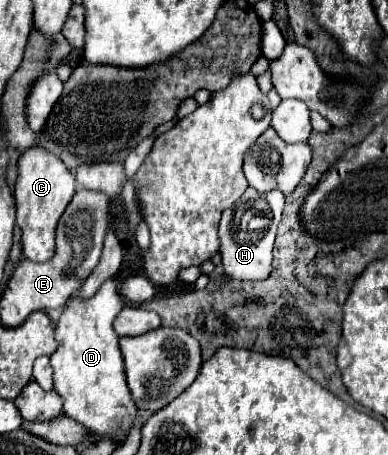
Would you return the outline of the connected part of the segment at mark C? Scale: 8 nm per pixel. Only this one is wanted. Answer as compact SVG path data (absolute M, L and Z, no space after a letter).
M30 147L20 155L16 179L16 223L22 229L22 257L34 263L46 263L56 253L56 227L66 211L66 205L76 193L74 173L68 171L58 157L44 153L40 147Z

